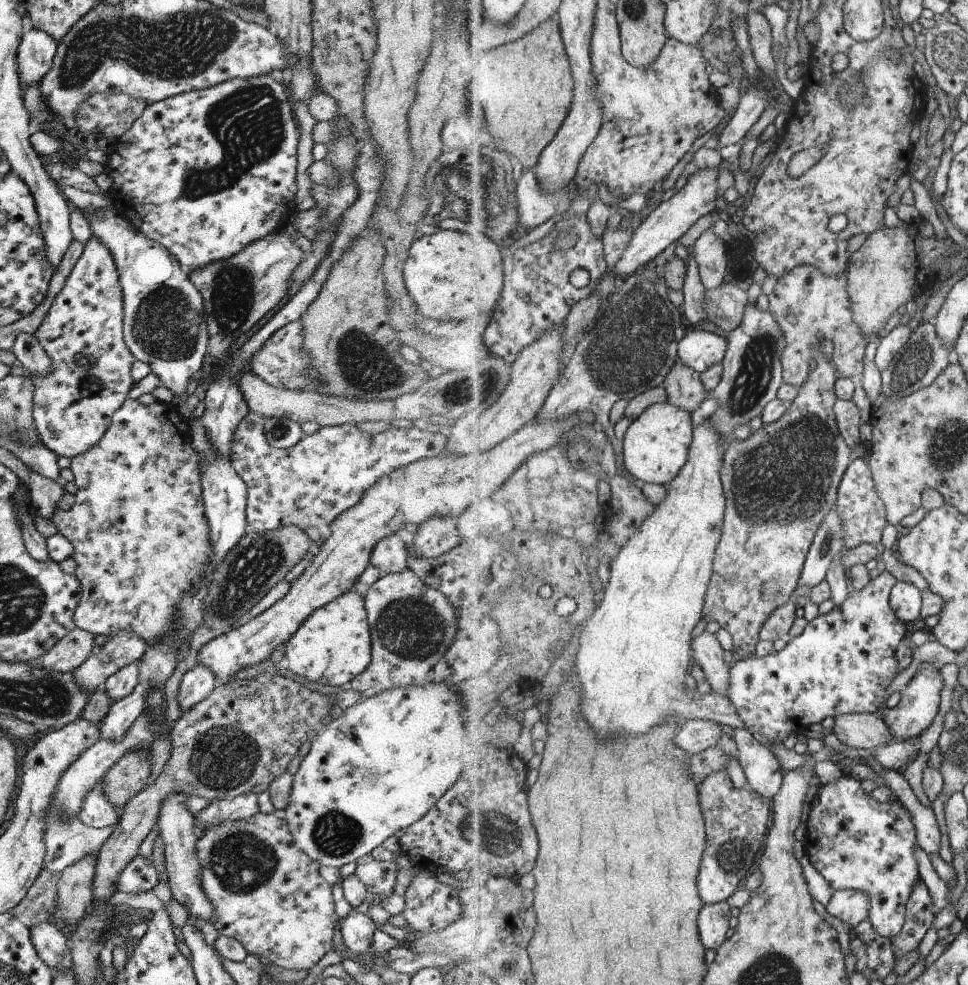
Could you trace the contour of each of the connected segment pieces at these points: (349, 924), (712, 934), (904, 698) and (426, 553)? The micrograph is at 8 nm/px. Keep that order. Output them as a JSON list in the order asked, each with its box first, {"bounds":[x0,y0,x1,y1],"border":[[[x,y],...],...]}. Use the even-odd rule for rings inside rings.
[{"bounds":[338,911,375,964],"border":[[[349,911],[345,917],[338,920],[339,930],[342,936],[342,942],[353,954],[363,956],[361,964],[370,962],[375,955],[369,954],[369,947],[372,940],[375,925],[367,915]]]},{"bounds":[699,901,735,951],"border":[[[729,901],[706,904],[699,916],[699,928],[706,948],[714,948],[716,951],[727,940],[729,922],[731,916],[735,916],[734,910]]]},{"bounds":[885,663,943,742],"border":[[[928,663],[920,664],[918,672],[909,680],[906,687],[901,690],[901,699],[898,705],[885,712],[886,725],[895,742],[901,742],[905,738],[921,736],[937,718],[941,708],[941,692],[943,692],[943,679],[941,679],[938,668]]]},{"bounds":[411,517,457,559],"border":[[[431,517],[418,524],[411,547],[414,555],[430,559],[449,552],[457,544],[453,517]]]}]

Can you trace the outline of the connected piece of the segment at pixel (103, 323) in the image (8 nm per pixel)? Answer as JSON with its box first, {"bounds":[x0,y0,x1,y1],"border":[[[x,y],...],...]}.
{"bounds":[27,235,135,458],"border":[[[91,235],[63,288],[33,334],[50,360],[47,374],[42,377],[27,376],[33,383],[33,424],[41,444],[58,457],[71,458],[97,444],[109,426],[110,416],[123,404],[135,383],[130,373],[135,360],[122,339],[122,316],[122,292],[110,250]]]}

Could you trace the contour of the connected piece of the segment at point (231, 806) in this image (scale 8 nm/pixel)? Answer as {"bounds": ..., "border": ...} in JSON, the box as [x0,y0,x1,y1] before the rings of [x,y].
{"bounds":[194,793,257,838],"border":[[[245,793],[235,798],[213,799],[209,806],[194,814],[194,834],[198,838],[207,825],[215,825],[225,819],[230,821],[244,819],[257,812],[255,793]]]}

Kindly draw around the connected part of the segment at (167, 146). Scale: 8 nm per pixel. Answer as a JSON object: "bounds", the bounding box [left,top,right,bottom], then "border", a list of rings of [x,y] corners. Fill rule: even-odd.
{"bounds":[103,73,299,274],"border":[[[269,73],[250,76],[246,79],[229,79],[206,89],[189,91],[146,104],[141,114],[119,138],[116,138],[116,143],[107,152],[108,163],[103,168],[103,172],[111,178],[111,186],[107,192],[110,194],[113,208],[119,216],[126,218],[135,230],[164,246],[187,274],[200,269],[203,265],[233,256],[246,244],[283,227],[297,212],[295,208],[298,201],[295,187],[295,165],[297,164],[295,147],[299,130],[291,117],[292,110],[292,101],[285,93],[284,86],[273,80]]]}

